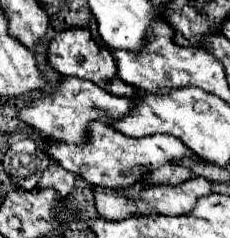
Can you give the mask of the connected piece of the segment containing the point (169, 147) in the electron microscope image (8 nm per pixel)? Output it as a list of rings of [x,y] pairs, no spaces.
[[[92,123],[90,143],[86,143],[86,147],[52,141],[48,145],[48,155],[54,157],[64,169],[82,175],[88,183],[96,187],[108,187],[108,189],[126,189],[142,181],[146,169],[158,169],[164,163],[174,163],[182,159],[202,161],[174,135],[150,135],[150,137],[134,139],[134,137],[122,135],[120,131],[114,131],[114,127],[106,123]]]

